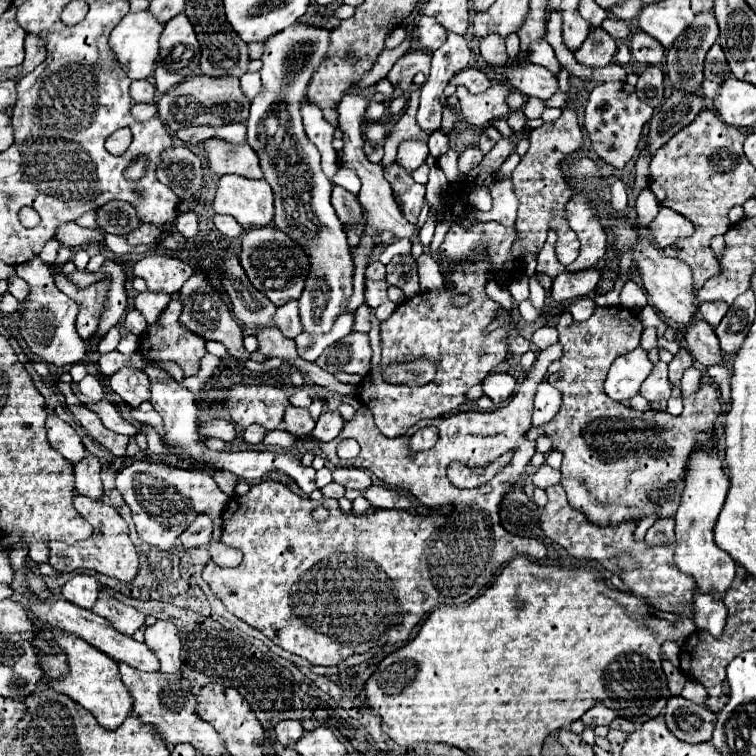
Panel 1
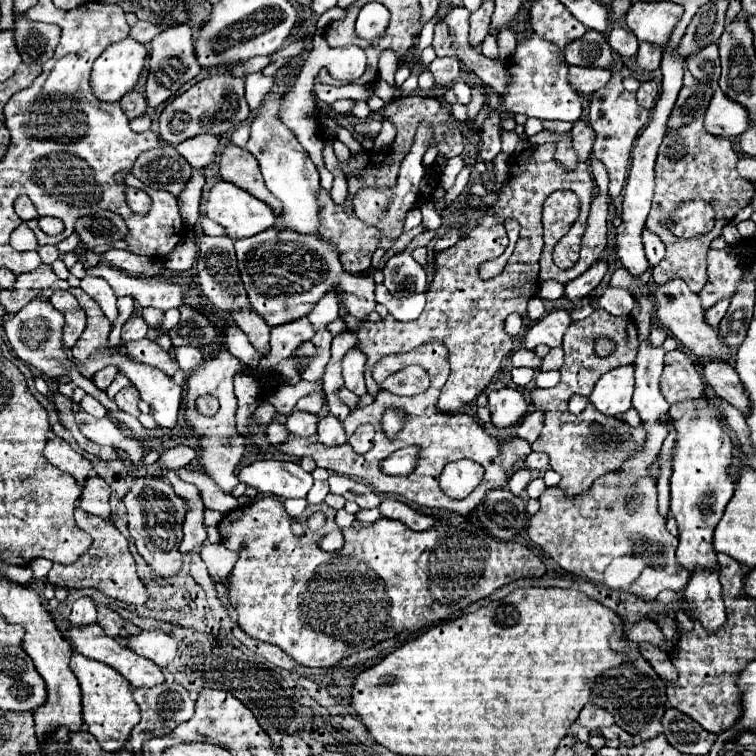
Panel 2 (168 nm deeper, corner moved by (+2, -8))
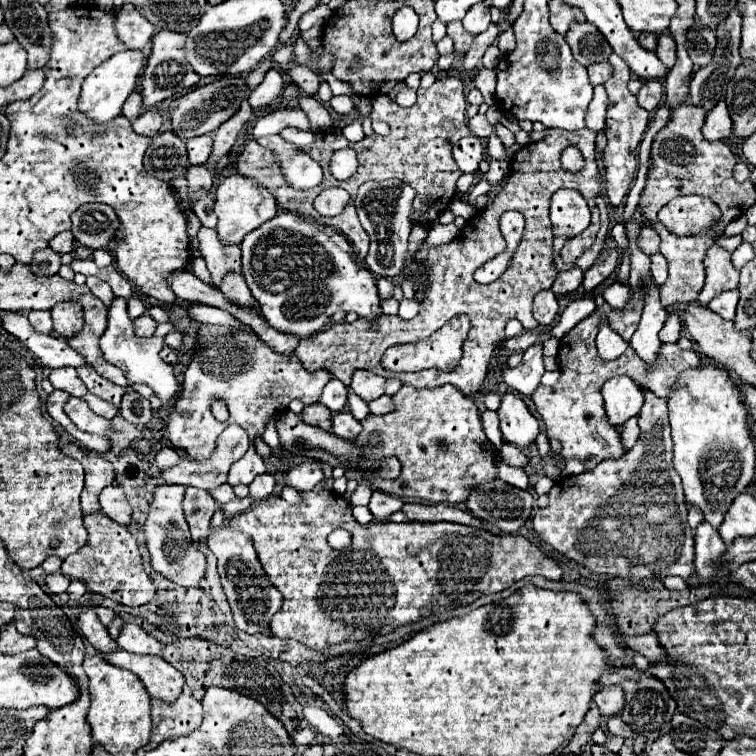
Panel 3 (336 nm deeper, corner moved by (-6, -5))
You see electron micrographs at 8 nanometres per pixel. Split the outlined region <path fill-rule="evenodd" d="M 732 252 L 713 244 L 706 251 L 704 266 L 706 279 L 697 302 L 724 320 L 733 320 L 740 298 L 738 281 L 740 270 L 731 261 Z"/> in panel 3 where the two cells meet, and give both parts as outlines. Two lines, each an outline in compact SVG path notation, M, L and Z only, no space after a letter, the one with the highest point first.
M713 244L707 249L704 257L705 284L697 296L700 305L708 306L712 299L723 291L738 289L740 270L733 265L731 256L732 252L720 245Z
M738 289L723 291L715 296L709 303L709 309L716 315L720 315L724 320L733 320L736 315L736 308L740 298Z

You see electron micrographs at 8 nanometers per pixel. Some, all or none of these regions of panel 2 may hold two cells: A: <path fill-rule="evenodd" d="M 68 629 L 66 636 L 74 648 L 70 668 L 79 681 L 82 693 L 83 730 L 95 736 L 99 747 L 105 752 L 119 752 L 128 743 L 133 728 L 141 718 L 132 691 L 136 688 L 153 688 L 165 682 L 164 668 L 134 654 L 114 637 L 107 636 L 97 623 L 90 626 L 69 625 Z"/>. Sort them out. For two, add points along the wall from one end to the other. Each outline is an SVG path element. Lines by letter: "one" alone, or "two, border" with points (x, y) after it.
A: two, border (74, 651), (76, 650), (86, 657), (113, 667), (127, 680), (133, 689)

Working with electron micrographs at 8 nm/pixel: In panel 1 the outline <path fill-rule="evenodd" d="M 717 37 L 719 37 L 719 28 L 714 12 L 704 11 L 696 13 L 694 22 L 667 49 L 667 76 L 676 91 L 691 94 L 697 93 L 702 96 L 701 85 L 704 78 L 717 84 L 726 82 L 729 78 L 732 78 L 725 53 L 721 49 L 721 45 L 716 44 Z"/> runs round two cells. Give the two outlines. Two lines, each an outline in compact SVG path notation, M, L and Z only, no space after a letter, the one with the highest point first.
M704 11L696 13L694 22L685 30L684 34L680 34L675 42L666 51L667 76L670 83L676 89L683 93L691 93L702 96L702 80L704 79L704 62L707 57L707 51L711 49L713 44L717 43L719 37L719 28L714 12Z
M713 44L707 51L707 57L704 62L704 78L711 82L720 84L732 78L725 53L720 44Z

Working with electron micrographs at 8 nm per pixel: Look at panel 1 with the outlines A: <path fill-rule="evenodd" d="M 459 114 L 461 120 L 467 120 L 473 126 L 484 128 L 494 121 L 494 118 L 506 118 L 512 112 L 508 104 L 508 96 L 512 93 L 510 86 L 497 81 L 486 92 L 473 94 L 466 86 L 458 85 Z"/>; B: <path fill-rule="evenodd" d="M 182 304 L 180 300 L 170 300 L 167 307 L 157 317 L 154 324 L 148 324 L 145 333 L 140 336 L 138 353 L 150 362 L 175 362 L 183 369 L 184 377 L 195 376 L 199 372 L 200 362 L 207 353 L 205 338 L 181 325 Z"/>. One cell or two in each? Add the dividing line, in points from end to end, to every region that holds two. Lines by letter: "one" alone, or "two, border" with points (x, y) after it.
A: one
B: one

